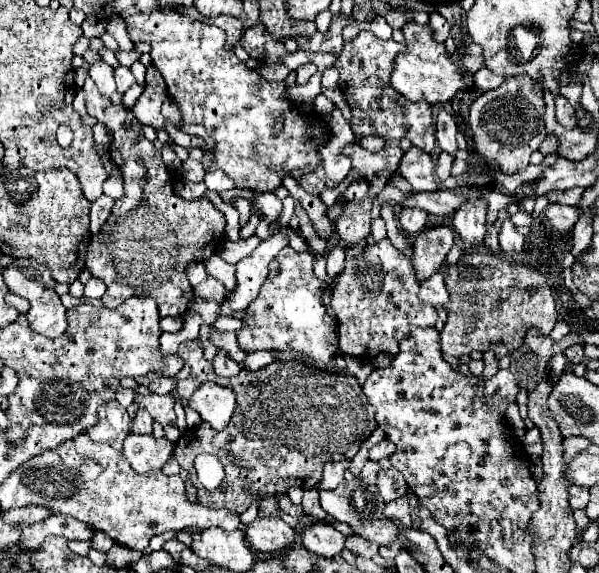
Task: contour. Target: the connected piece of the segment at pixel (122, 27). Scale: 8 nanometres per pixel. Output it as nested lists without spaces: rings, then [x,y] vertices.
[[[111,16],[111,19],[108,21],[106,31],[116,39],[119,44],[120,50],[130,51],[131,49],[133,49],[134,44],[129,39],[128,33],[126,31],[126,25],[122,18],[120,18],[120,16]]]

